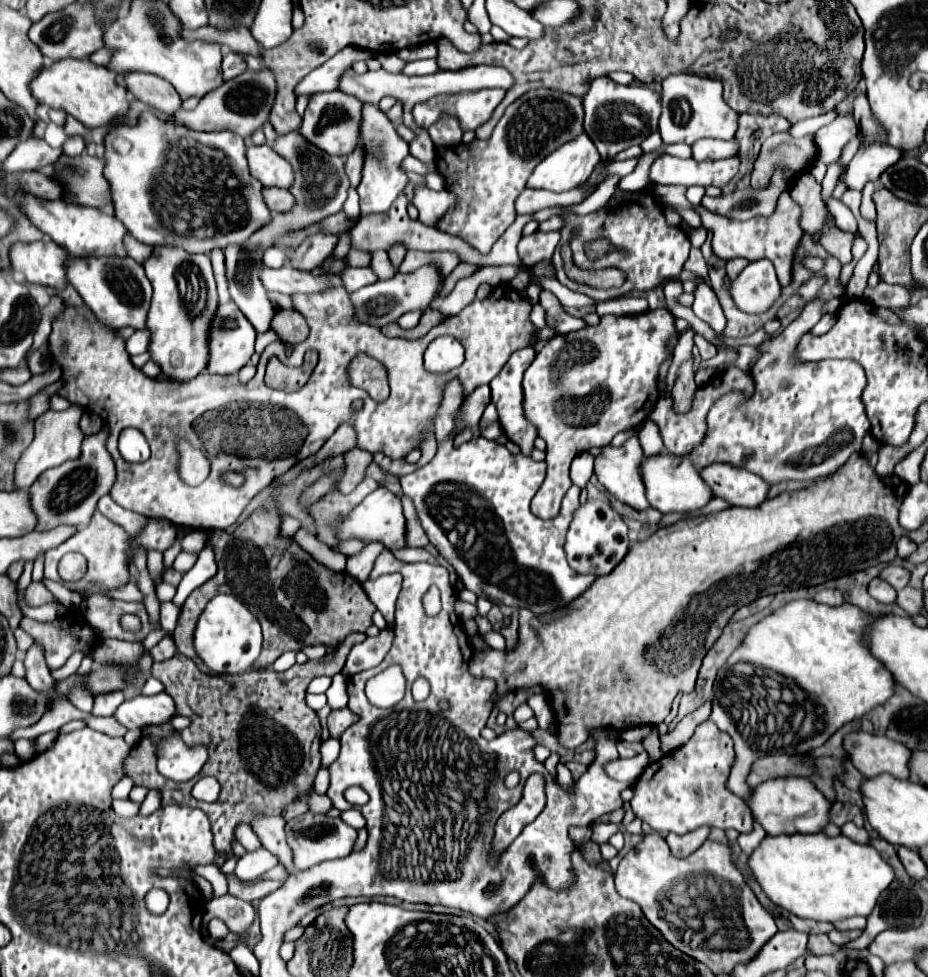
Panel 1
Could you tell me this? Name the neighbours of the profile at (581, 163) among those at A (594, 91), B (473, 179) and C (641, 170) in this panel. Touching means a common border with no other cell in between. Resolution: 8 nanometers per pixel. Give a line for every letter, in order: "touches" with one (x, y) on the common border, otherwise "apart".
A: touches (595, 146)
B: touches (548, 155)
C: apart

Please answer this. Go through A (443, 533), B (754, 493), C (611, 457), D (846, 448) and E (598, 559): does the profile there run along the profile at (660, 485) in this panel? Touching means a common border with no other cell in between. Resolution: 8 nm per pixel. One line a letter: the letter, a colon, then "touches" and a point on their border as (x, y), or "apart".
A: apart
B: touches (705, 483)
C: touches (643, 483)
D: touches (692, 463)
E: apart

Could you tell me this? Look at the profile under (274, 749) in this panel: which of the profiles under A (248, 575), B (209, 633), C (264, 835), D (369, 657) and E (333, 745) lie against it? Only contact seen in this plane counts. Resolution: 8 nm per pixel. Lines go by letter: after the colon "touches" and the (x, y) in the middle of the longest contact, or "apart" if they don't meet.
A: touches (195, 663)
B: touches (232, 674)
C: touches (263, 813)
D: touches (350, 651)
E: touches (319, 754)

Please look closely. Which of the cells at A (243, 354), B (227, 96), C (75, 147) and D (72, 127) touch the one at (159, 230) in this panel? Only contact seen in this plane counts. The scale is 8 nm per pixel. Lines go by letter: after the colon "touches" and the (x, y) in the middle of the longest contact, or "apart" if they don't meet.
A: touches (216, 247)
B: touches (208, 131)
C: apart
D: apart

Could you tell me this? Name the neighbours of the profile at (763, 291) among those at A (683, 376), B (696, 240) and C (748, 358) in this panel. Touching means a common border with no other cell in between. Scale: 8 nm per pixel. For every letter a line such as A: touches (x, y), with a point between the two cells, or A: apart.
A: apart
B: apart
C: apart

